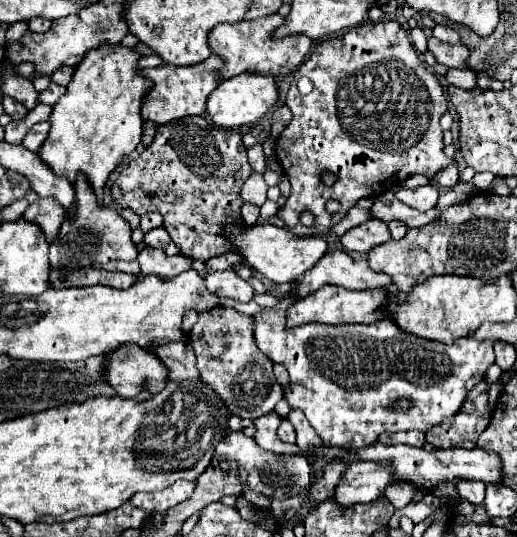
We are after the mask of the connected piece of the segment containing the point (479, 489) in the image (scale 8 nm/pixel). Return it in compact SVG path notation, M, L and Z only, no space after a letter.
M462 479L460 483L456 483L456 489L458 489L458 493L460 493L462 499L466 499L466 501L470 501L474 505L478 505L478 503L484 501L484 489L486 489L486 485L480 483L480 481Z

